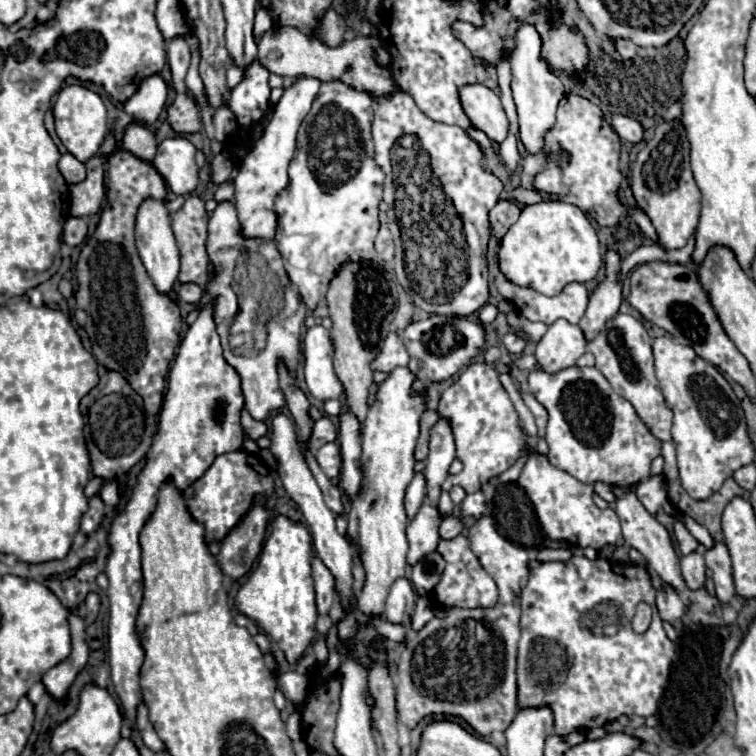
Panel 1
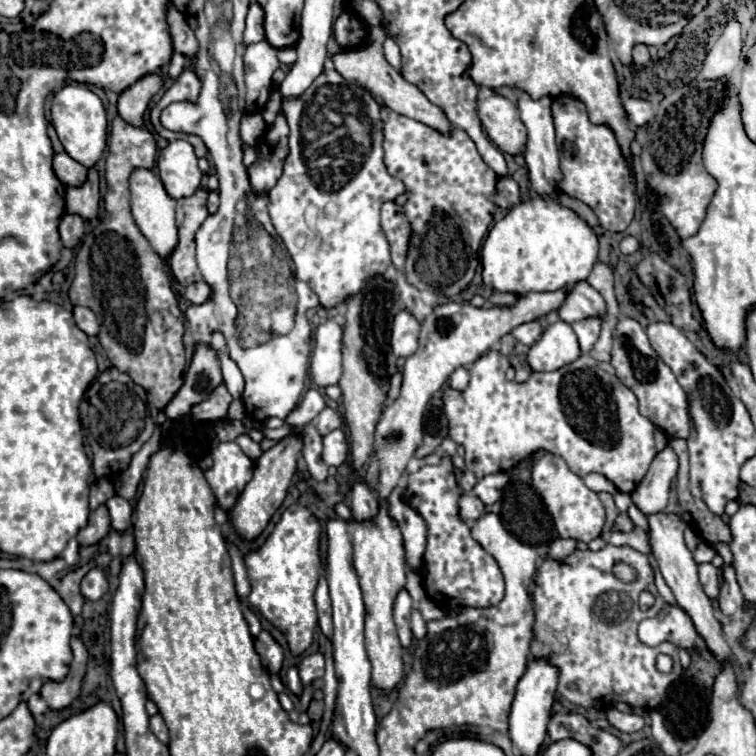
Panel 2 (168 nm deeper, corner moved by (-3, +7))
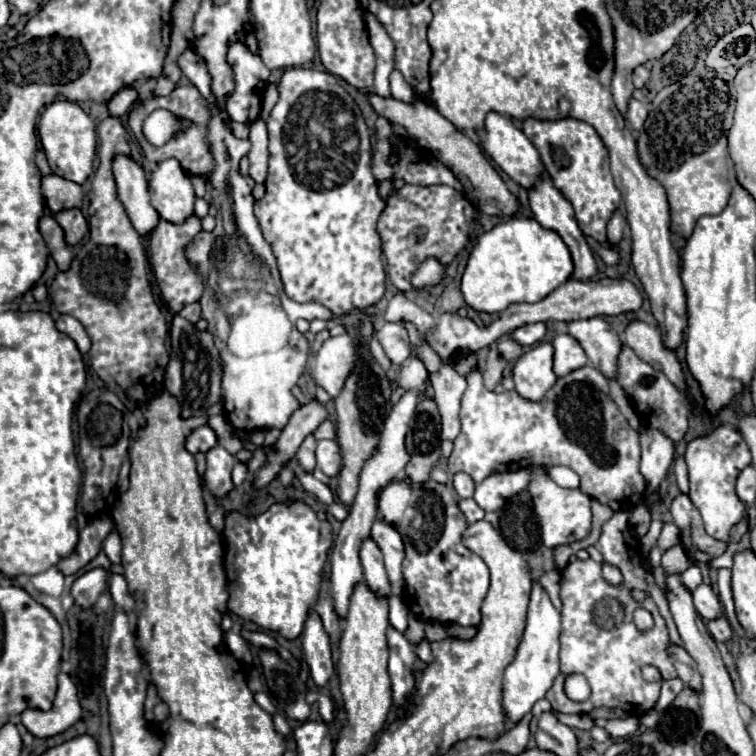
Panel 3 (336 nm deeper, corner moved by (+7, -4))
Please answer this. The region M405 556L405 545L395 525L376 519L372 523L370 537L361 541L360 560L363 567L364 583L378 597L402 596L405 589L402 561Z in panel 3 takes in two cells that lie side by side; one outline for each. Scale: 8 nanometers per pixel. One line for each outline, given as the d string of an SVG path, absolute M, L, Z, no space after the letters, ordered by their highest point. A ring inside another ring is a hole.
M376 519L370 532L372 541L378 545L383 554L384 567L391 586L391 595L402 596L405 589L402 561L405 556L405 545L395 525Z
M371 537L361 541L361 567L363 567L364 583L378 597L390 597L391 586L384 567L383 554Z

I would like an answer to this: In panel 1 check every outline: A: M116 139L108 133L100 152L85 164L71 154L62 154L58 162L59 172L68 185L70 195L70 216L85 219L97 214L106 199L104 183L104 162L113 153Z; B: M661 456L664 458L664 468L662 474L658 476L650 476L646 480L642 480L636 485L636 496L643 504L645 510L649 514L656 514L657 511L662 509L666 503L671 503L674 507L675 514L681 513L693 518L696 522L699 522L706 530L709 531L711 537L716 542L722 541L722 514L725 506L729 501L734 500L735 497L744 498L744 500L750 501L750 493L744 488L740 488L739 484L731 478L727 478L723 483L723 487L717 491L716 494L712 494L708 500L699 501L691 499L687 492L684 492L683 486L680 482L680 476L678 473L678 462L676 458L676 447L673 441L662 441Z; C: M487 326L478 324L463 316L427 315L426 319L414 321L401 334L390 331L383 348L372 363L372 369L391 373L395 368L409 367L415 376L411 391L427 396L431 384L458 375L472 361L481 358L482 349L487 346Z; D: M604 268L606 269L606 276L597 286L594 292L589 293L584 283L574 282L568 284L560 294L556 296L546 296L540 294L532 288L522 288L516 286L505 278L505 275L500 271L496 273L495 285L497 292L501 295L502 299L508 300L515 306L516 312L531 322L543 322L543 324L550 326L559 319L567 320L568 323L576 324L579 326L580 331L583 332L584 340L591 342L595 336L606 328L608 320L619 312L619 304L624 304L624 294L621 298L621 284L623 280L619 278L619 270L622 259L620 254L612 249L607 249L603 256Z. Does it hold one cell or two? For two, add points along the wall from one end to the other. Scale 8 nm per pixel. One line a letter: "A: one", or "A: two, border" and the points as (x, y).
A: two, border (84, 164), (84, 178), (81, 181), (68, 185)
B: two, border (661, 474), (667, 480), (668, 502)
C: two, border (399, 334), (409, 356), (408, 366)
D: two, border (590, 293), (586, 308), (578, 320), (578, 324)

